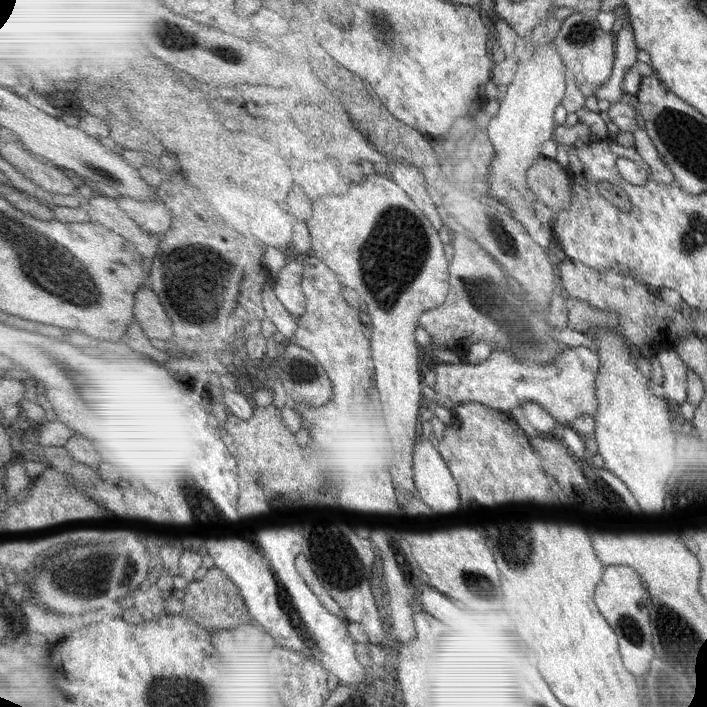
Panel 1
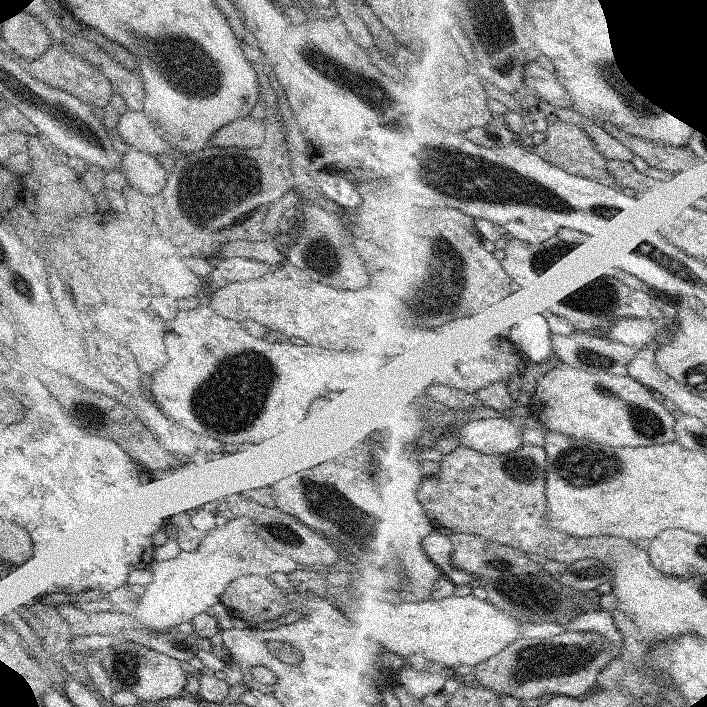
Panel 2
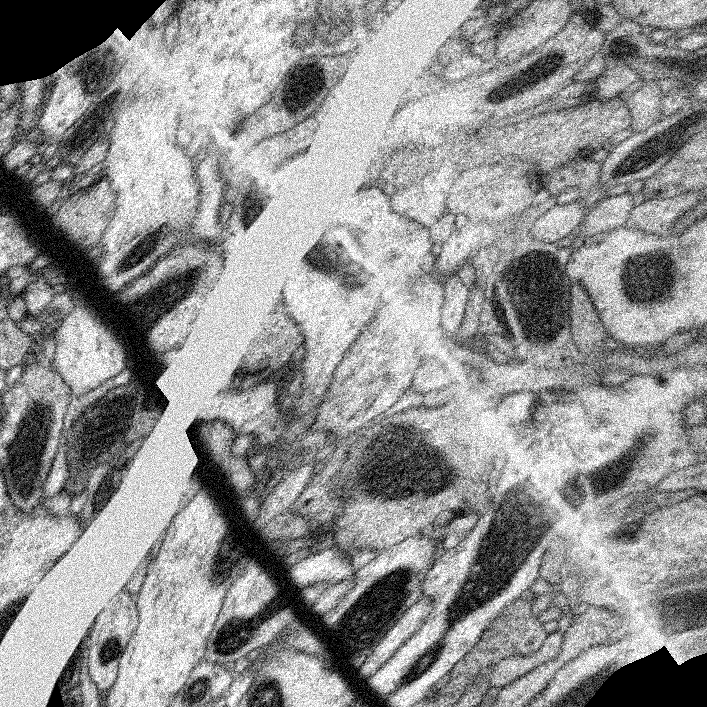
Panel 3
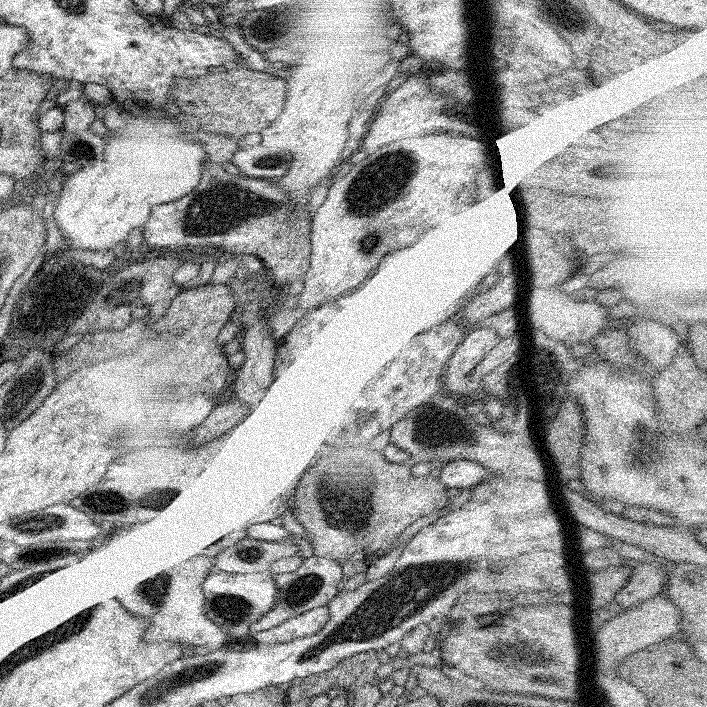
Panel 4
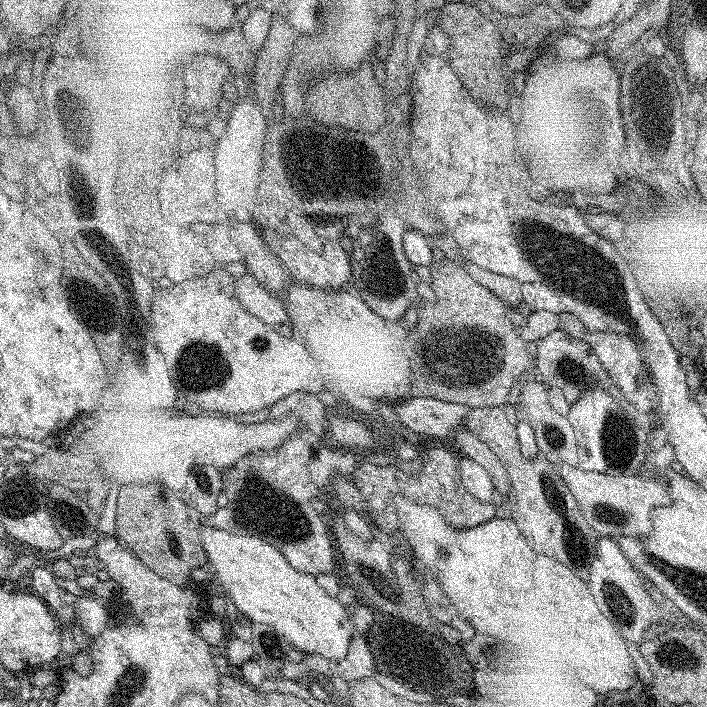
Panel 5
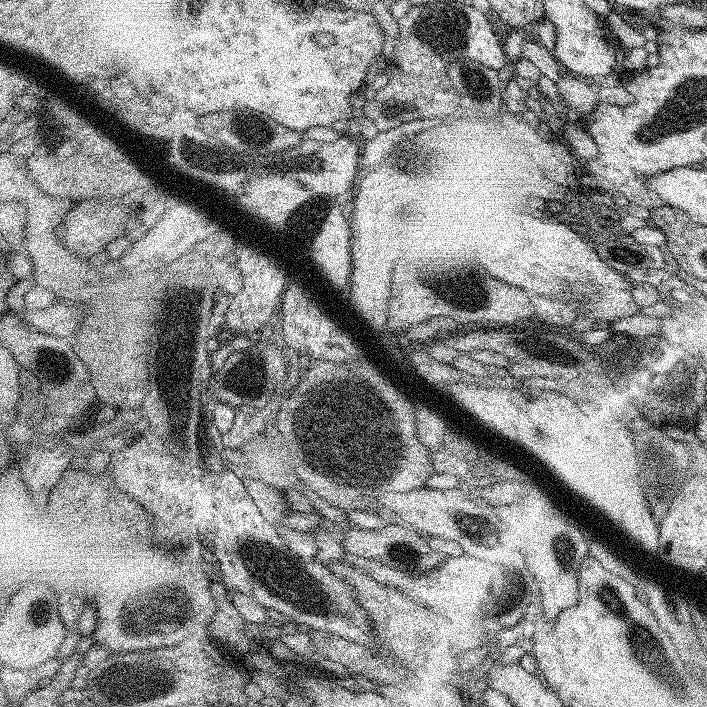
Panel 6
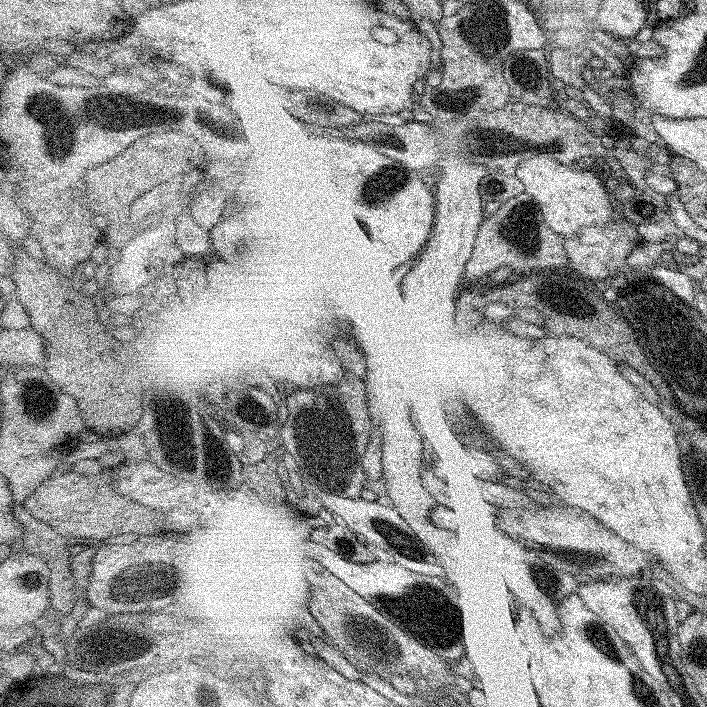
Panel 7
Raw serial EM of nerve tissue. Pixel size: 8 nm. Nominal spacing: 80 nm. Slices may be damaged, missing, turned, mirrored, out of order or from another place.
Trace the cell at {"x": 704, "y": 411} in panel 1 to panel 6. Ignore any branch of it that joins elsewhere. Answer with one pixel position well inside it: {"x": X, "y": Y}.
{"x": 706, "y": 253}

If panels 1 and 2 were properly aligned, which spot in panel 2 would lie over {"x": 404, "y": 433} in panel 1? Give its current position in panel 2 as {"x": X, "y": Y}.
{"x": 435, "y": 420}

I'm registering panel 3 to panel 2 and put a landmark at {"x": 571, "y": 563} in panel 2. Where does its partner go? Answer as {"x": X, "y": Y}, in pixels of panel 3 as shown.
{"x": 121, "y": 471}

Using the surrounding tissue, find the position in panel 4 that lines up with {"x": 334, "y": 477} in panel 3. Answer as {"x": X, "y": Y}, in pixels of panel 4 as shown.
{"x": 312, "y": 480}

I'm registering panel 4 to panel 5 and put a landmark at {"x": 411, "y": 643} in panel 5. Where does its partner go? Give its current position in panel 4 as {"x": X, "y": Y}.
{"x": 65, "y": 302}

